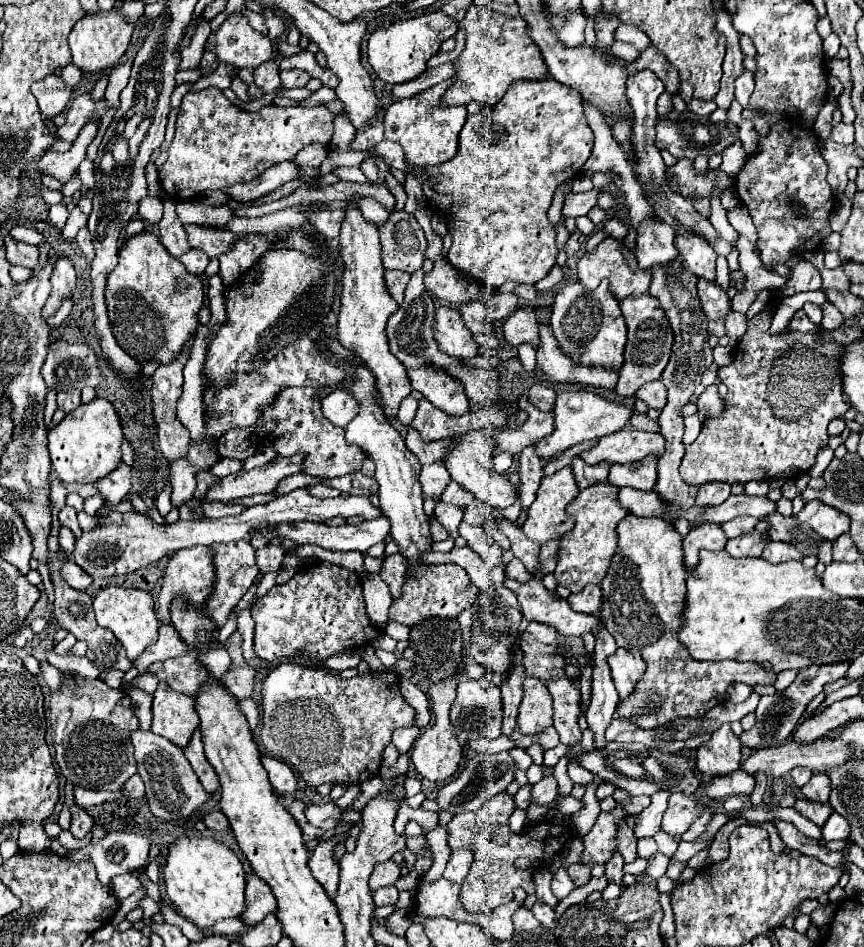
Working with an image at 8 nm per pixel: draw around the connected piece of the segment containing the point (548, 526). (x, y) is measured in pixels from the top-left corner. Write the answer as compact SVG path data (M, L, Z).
M566 466L558 472L554 472L552 476L544 476L542 482L540 482L540 488L538 488L538 494L536 494L536 500L534 504L530 506L530 514L528 514L528 520L524 522L522 530L524 534L538 542L538 544L544 544L552 538L560 538L562 534L566 534L574 522L572 518L566 514L566 506L578 496L578 486L576 486L576 480L574 480L574 472L572 472L572 466Z

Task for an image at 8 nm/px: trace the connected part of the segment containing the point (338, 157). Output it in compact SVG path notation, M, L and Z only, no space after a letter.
M340 150L330 152L320 166L320 174L330 174L334 168L340 166L358 166L364 160L364 156L366 152L340 152Z

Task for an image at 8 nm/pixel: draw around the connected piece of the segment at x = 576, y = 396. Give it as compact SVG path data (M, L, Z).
M564 390L558 394L556 398L556 422L554 422L554 434L542 438L542 442L536 442L536 454L542 460L554 458L558 454L562 454L566 448L572 448L580 442L588 442L588 440L596 440L608 434L614 434L616 430L620 430L622 424L626 424L630 420L634 412L632 402L626 400L610 400L602 394L596 394L592 390Z

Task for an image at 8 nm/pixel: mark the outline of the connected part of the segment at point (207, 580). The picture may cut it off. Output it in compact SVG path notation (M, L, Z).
M194 546L194 548L178 550L166 566L164 586L158 594L158 618L160 618L160 622L170 621L170 608L168 606L176 594L182 594L184 598L188 598L188 602L198 604L202 608L214 590L214 580L216 580L216 576L214 576L214 550L210 550L208 546Z

